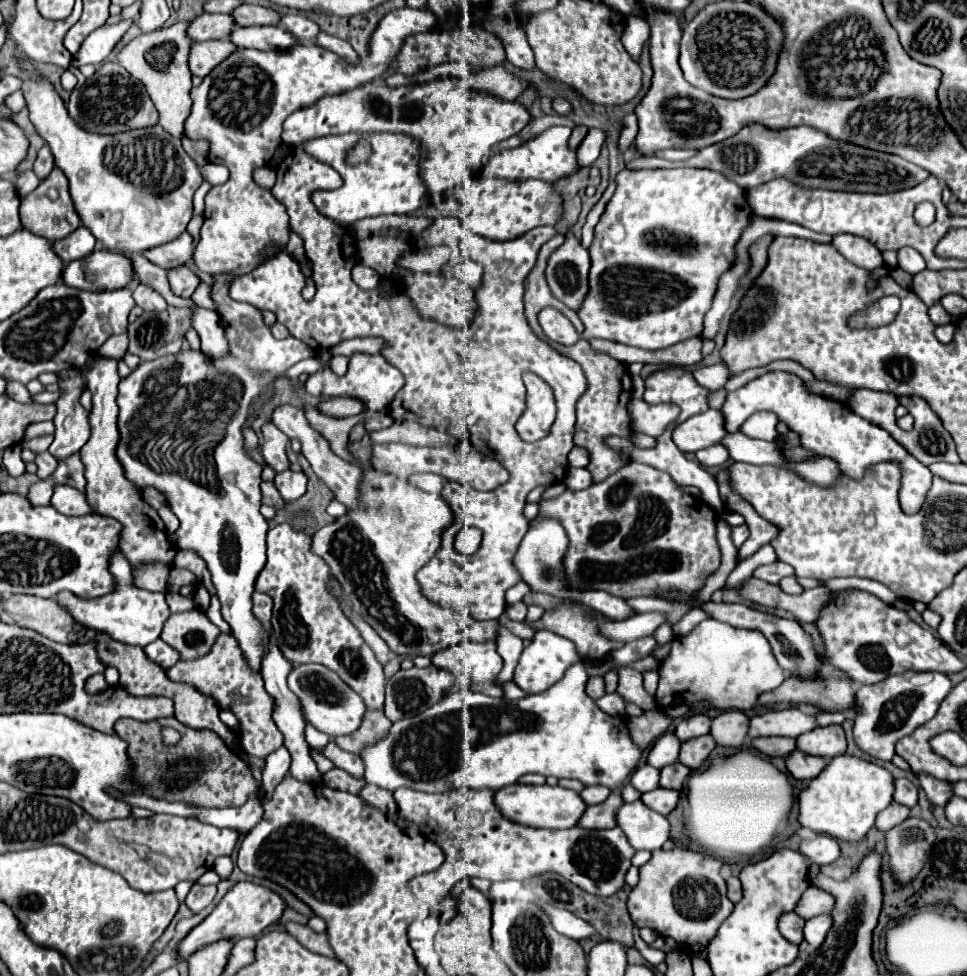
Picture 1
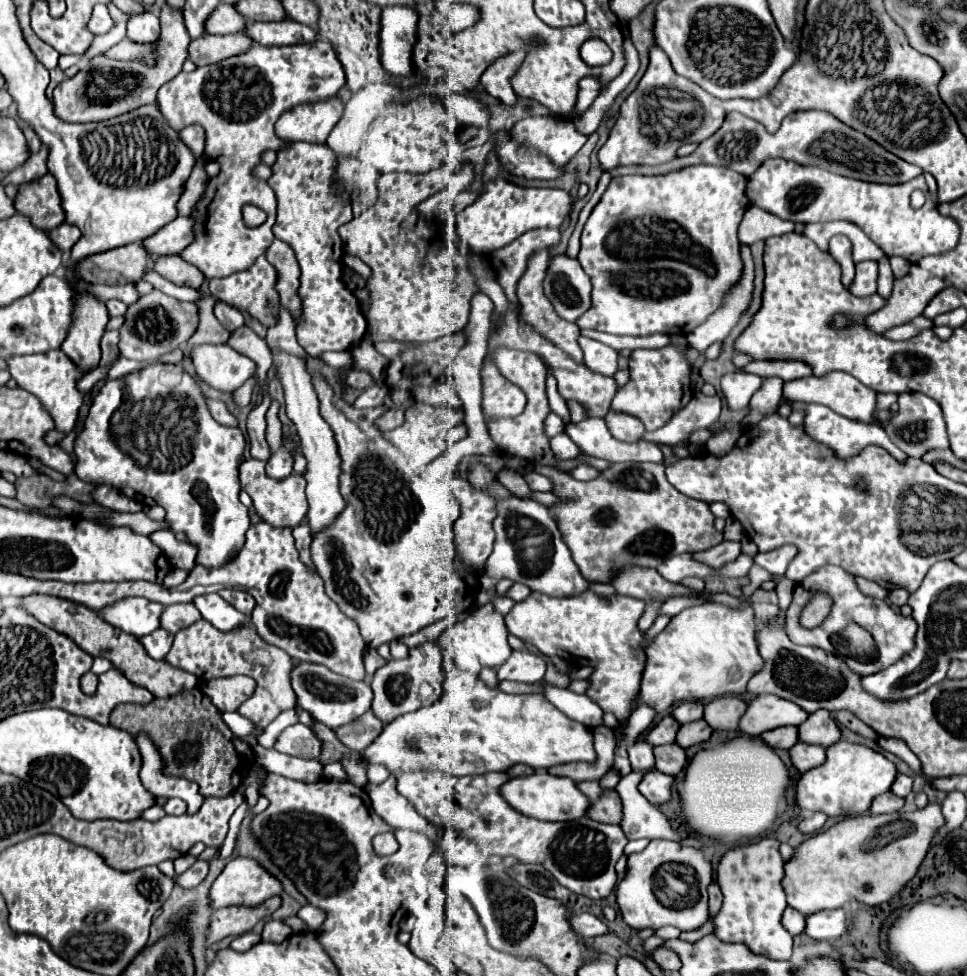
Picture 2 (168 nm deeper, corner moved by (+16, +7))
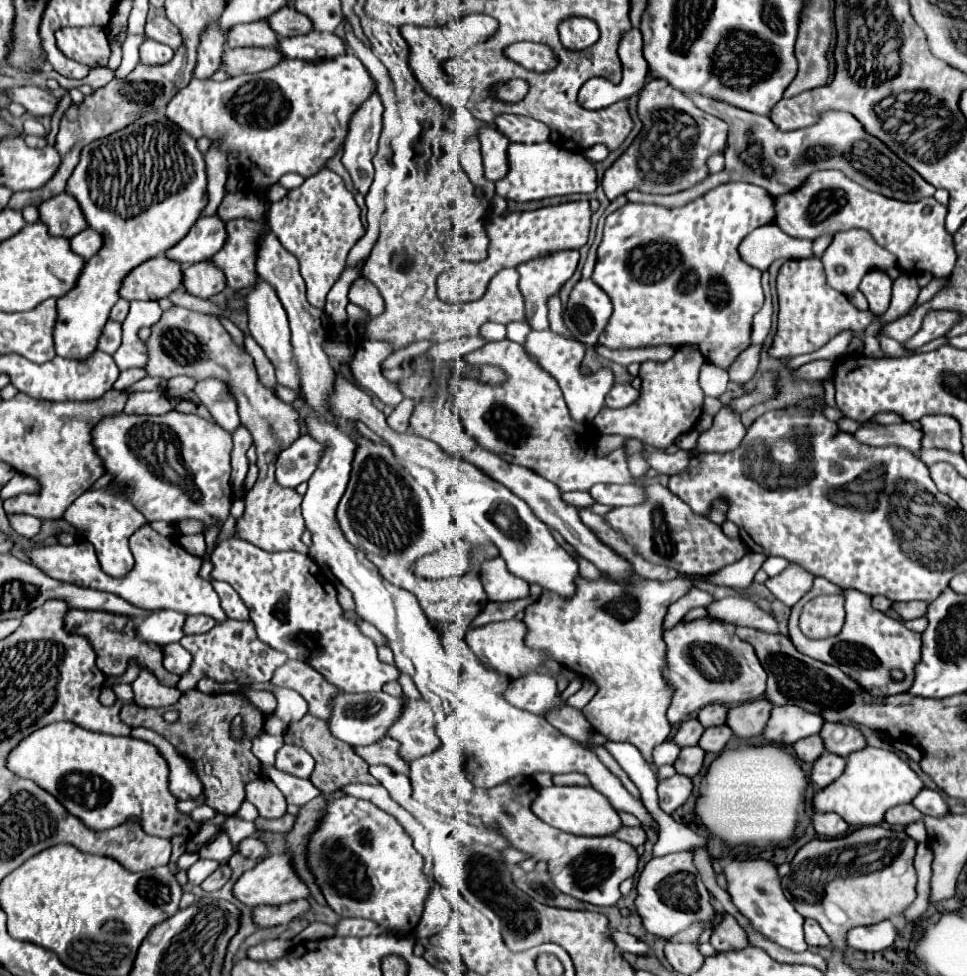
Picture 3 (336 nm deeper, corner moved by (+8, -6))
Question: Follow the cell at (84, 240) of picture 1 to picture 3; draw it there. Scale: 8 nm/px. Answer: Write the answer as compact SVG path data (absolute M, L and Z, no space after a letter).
M88 227L82 233L78 233L76 237L72 237L70 245L72 245L72 251L80 253L84 259L90 259L102 249L102 235Z

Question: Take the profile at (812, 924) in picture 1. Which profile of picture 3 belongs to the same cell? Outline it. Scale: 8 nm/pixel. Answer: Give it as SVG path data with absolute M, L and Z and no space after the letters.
M882 921L870 927L854 927L848 933L848 947L858 951L884 951L894 943L896 935L892 921Z

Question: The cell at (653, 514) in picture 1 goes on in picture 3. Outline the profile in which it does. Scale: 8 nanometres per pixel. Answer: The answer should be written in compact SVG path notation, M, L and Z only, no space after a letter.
M648 485L646 493L646 503L636 507L616 507L606 515L606 521L614 529L622 531L644 559L656 565L668 565L680 575L708 577L720 571L722 567L732 565L748 551L742 539L726 537L720 525L708 521L702 515L692 513L692 509L688 509L688 505L684 505L684 501L680 501L666 487Z

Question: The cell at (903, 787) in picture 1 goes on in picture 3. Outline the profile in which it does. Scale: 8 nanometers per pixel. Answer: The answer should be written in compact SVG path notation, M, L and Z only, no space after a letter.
M932 789L920 791L920 795L912 801L912 805L920 809L924 815L934 815L934 817L942 817L950 809L946 799L938 791L932 791Z

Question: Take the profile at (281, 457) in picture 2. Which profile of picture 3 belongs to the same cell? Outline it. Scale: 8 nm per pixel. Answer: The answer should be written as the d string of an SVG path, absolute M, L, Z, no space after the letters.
M300 435L288 449L284 449L276 461L276 481L282 487L296 487L312 477L322 457L324 445L312 435Z

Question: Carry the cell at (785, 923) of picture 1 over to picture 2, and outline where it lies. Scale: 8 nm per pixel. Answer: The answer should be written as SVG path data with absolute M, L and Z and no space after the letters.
M786 908L786 910L784 910L784 916L782 916L782 924L784 924L784 928L786 928L792 936L802 934L802 930L804 930L804 914L800 914L800 912L794 910L794 908Z

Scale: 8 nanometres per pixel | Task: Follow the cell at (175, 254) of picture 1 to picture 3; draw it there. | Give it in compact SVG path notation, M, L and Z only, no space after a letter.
M218 215L200 217L196 225L192 225L188 237L166 251L166 257L182 265L208 261L224 247L226 237L226 225Z

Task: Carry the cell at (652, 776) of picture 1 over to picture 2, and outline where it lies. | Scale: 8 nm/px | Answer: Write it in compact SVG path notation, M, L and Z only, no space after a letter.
M636 742L628 748L630 754L630 764L632 770L652 770L654 768L654 754L652 754L652 746L646 742Z

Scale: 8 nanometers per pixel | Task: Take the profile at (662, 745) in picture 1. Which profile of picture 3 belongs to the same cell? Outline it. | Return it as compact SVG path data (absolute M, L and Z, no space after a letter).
M690 717L690 719L686 719L686 721L682 723L682 727L678 729L674 741L676 741L678 745L682 745L682 747L690 747L690 745L696 745L696 743L700 741L700 737L702 737L704 731L706 731L706 729L700 725L700 721L698 721L696 717Z

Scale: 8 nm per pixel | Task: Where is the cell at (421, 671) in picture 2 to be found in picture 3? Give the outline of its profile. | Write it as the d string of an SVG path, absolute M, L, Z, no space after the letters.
M408 699L404 713L390 729L390 737L402 743L400 755L406 761L414 761L422 755L432 753L440 745L440 739L436 735L434 711L426 701Z

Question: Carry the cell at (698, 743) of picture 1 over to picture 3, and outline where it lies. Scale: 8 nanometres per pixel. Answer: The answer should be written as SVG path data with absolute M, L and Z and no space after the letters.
M720 725L720 727L712 727L712 729L706 729L702 739L700 739L700 747L708 753L720 753L726 745L726 741L732 737L732 729L726 727L726 725Z

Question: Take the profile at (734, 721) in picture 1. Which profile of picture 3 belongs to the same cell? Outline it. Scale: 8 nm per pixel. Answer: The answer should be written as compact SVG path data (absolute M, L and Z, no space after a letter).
M760 697L756 701L748 701L738 707L732 707L726 723L738 737L756 737L764 731L770 719L770 711L772 711L772 703L766 697Z

